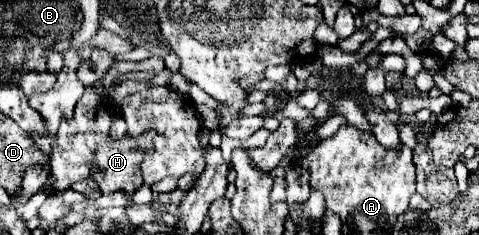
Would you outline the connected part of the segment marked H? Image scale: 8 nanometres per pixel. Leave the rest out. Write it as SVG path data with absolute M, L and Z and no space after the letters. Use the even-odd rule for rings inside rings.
M86 86L82 98L74 108L74 114L70 118L64 118L64 124L60 124L58 136L52 144L50 166L58 188L66 190L78 180L92 178L104 196L112 196L120 190L132 196L142 186L140 164L144 160L144 154L154 152L154 118L150 118L150 130L142 132L140 136L124 134L122 138L112 138L110 128L118 116L122 114L110 112L108 98L98 96L92 86Z

